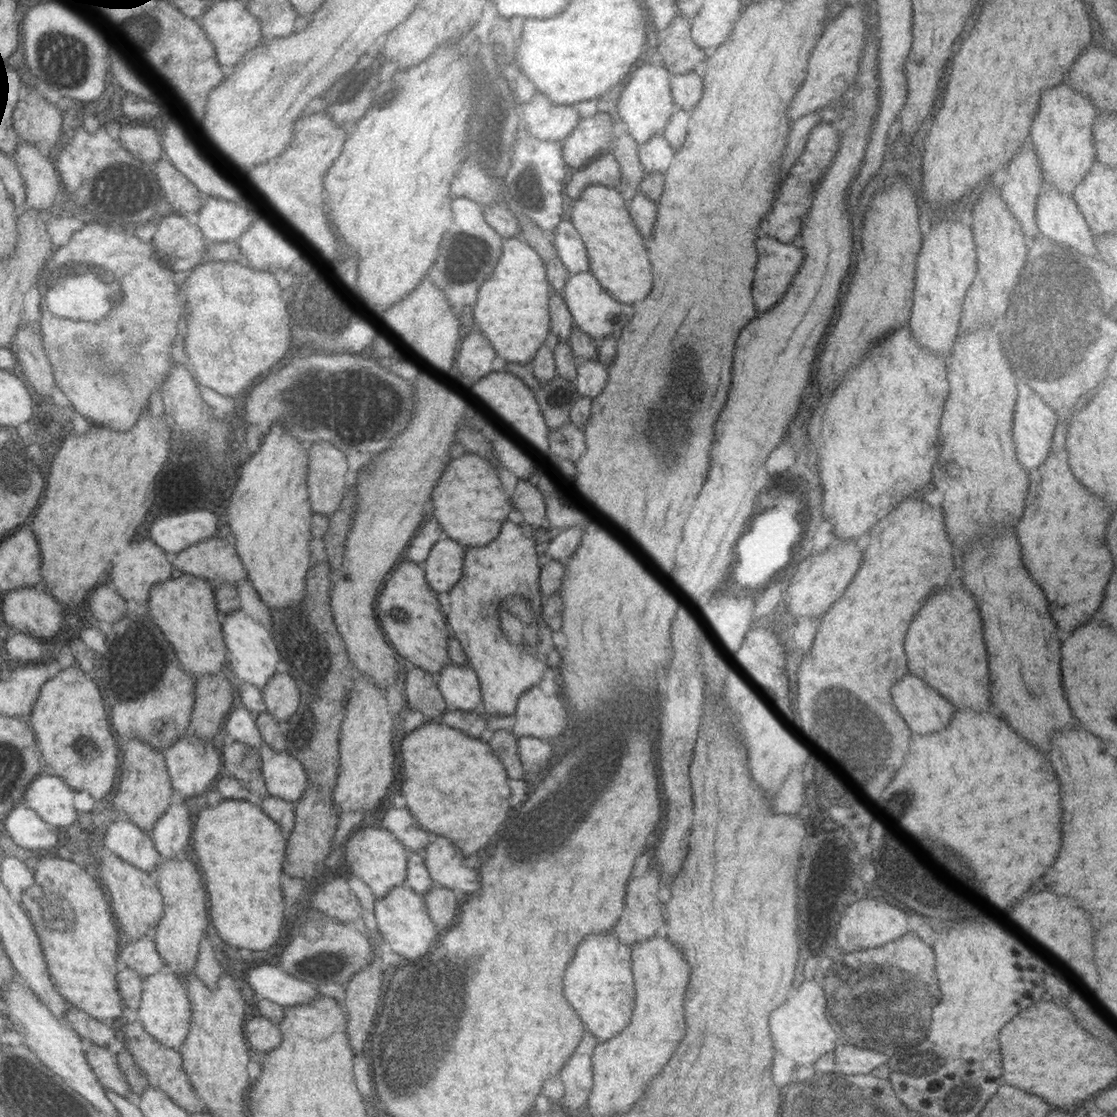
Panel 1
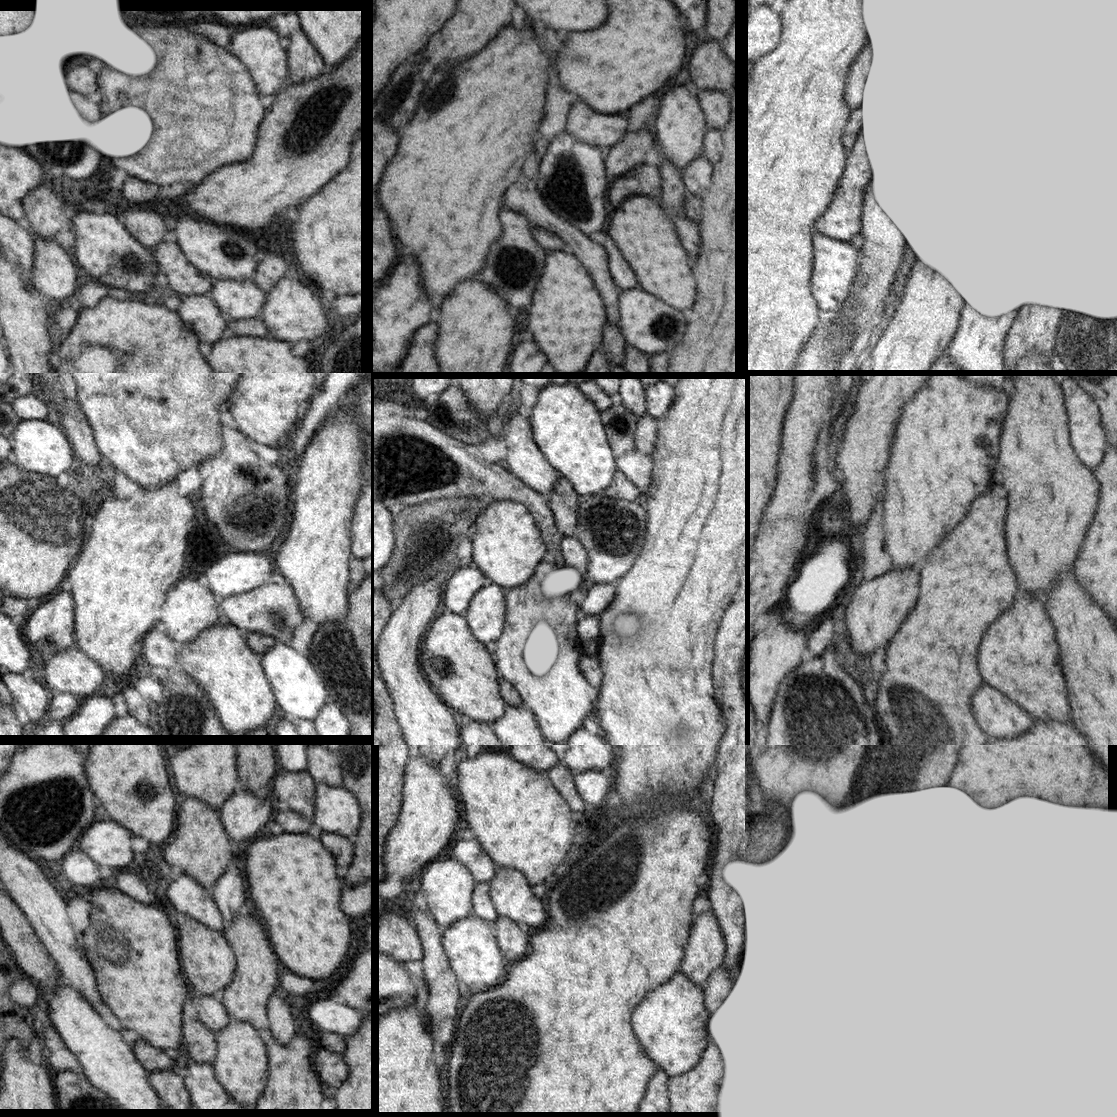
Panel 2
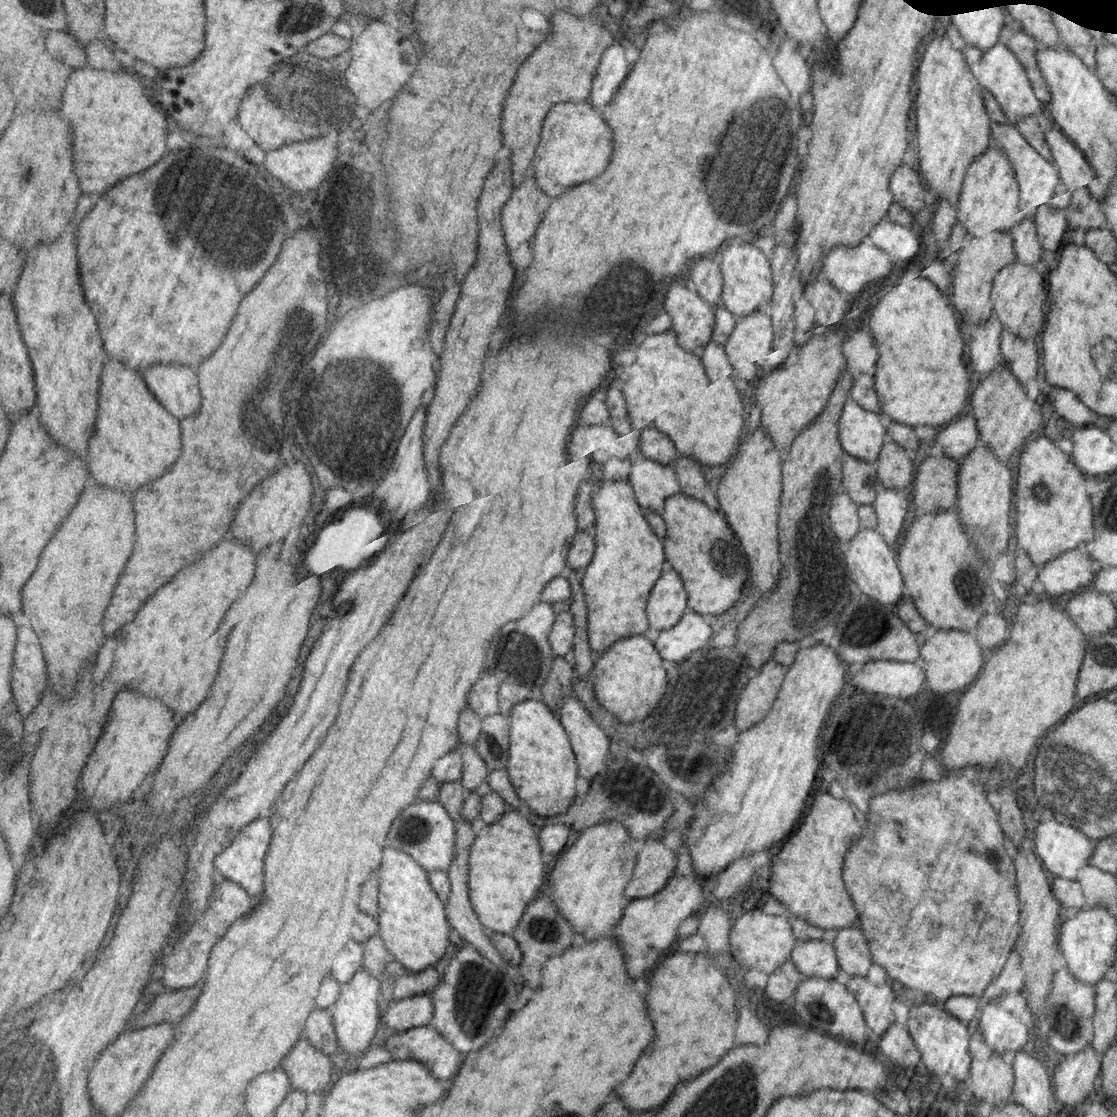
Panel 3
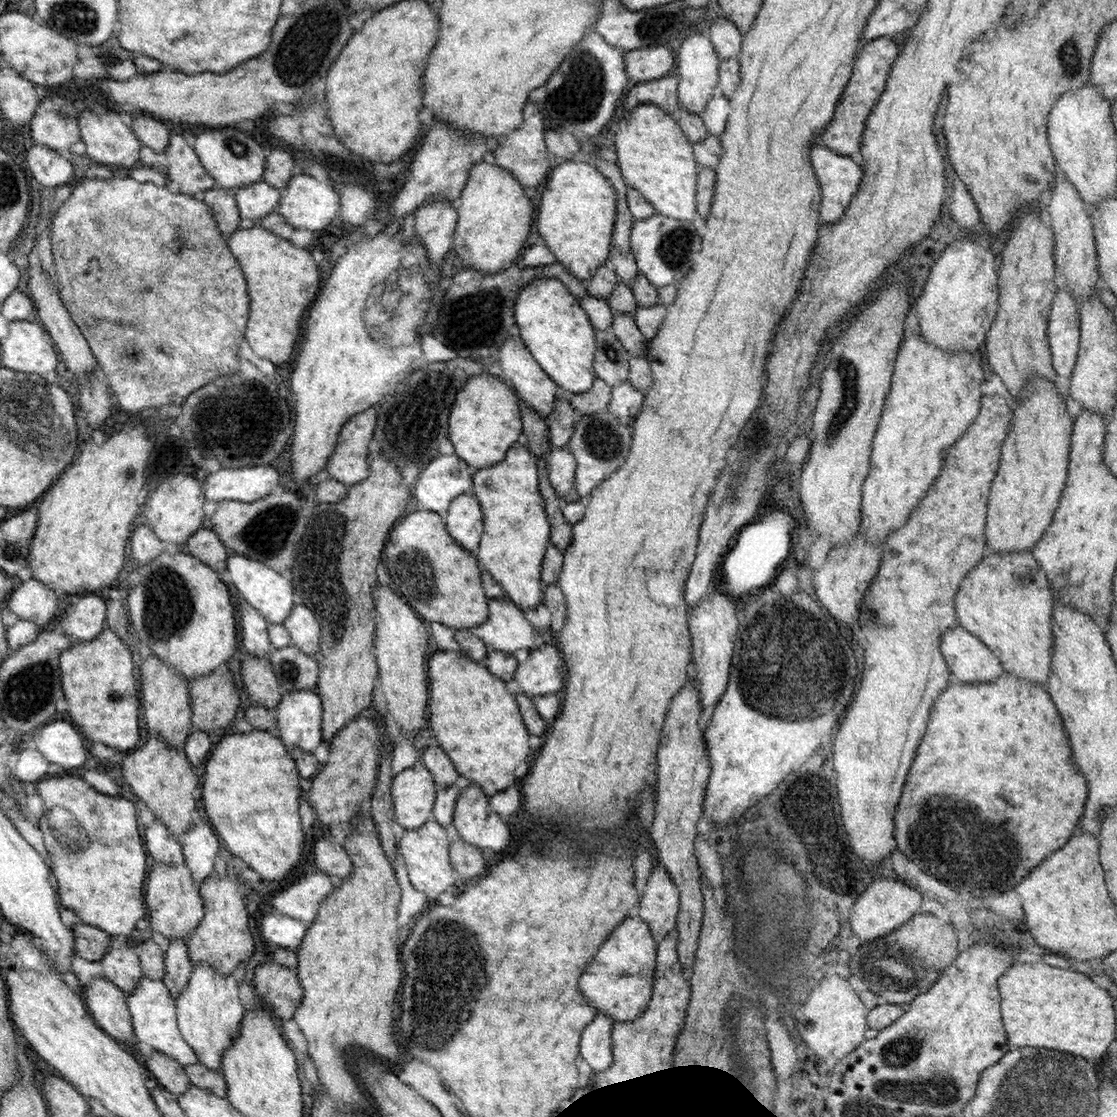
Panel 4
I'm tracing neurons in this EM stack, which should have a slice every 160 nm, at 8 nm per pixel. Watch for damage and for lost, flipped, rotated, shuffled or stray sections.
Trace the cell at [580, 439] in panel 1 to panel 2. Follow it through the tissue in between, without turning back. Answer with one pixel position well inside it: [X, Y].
[639, 468]

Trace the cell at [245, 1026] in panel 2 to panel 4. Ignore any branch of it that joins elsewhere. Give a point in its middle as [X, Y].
[210, 1014]

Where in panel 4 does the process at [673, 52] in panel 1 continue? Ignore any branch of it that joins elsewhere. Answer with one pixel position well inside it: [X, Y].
[738, 1]

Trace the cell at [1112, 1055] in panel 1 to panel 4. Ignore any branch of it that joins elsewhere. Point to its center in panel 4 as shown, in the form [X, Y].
[1041, 1007]

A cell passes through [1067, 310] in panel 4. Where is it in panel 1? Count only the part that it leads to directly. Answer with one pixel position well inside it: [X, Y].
[1035, 423]

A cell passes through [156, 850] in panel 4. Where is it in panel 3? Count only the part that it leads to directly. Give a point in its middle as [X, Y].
[1019, 356]

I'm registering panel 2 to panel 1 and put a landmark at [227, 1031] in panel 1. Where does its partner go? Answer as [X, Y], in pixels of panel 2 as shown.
[302, 1065]

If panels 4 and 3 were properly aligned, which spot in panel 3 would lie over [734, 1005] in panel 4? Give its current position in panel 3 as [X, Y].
[475, 82]

